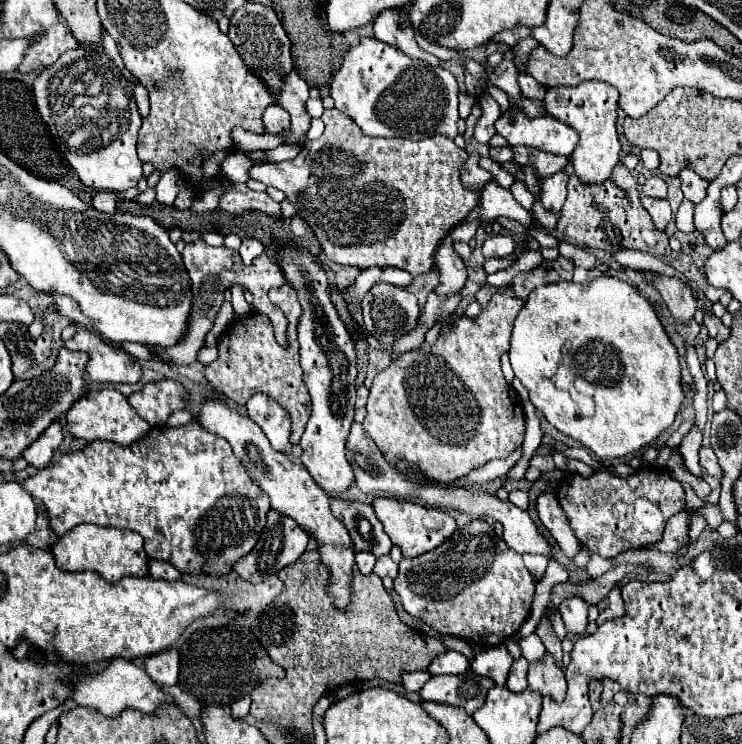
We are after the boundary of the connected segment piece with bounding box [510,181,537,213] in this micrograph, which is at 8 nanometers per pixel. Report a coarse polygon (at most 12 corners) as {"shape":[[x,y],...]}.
{"shape":[[517,181],[510,190],[516,201],[532,213],[537,198],[524,183]]}

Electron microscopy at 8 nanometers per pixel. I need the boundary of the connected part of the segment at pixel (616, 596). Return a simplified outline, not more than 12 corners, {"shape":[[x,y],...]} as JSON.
{"shape":[[618,587],[598,603],[598,625],[626,615]]}

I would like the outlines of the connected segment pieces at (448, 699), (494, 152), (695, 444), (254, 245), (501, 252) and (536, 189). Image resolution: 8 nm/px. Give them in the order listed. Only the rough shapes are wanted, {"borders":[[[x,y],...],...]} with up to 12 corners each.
{"borders":[[[436,675],[422,687],[424,701],[464,707],[474,715],[494,687],[488,677]],[[490,147],[494,161],[512,161],[512,147]],[[694,425],[680,443],[686,469],[702,477],[698,449],[702,433]],[[244,239],[238,253],[244,265],[264,253],[258,239]],[[496,235],[484,241],[484,257],[508,257],[516,243],[510,235]],[[530,167],[518,173],[516,179],[522,179],[534,195],[540,193],[540,183]]]}

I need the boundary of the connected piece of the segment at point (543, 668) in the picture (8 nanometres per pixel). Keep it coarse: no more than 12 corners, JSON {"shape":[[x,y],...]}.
{"shape":[[552,653],[530,663],[528,687],[558,701],[566,695],[564,669]]}

